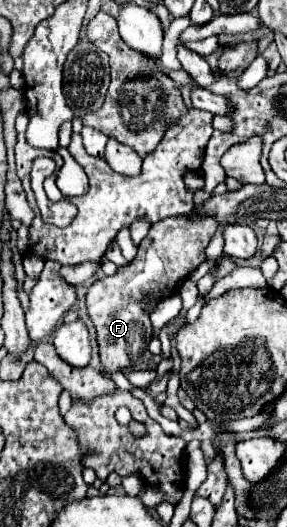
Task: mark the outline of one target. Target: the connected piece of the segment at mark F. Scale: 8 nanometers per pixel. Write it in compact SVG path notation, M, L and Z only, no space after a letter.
M167 217L149 229L129 267L119 267L117 275L105 277L91 285L87 293L87 309L97 327L103 371L119 371L123 367L131 367L141 351L147 351L151 341L151 321L141 307L141 299L147 295L147 291L153 291L153 295L159 297L163 291L179 291L183 279L205 261L205 247L209 245L215 231L217 223L213 217Z

